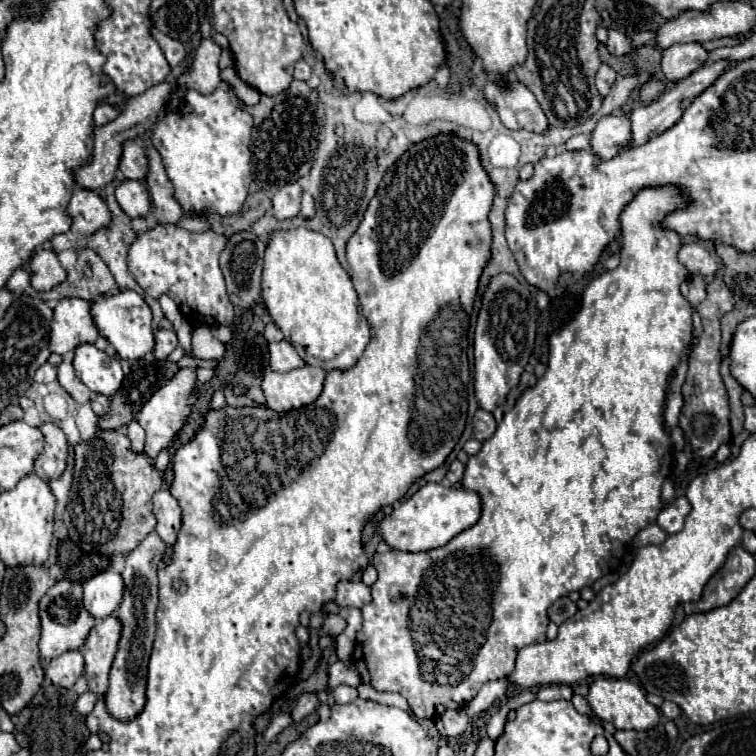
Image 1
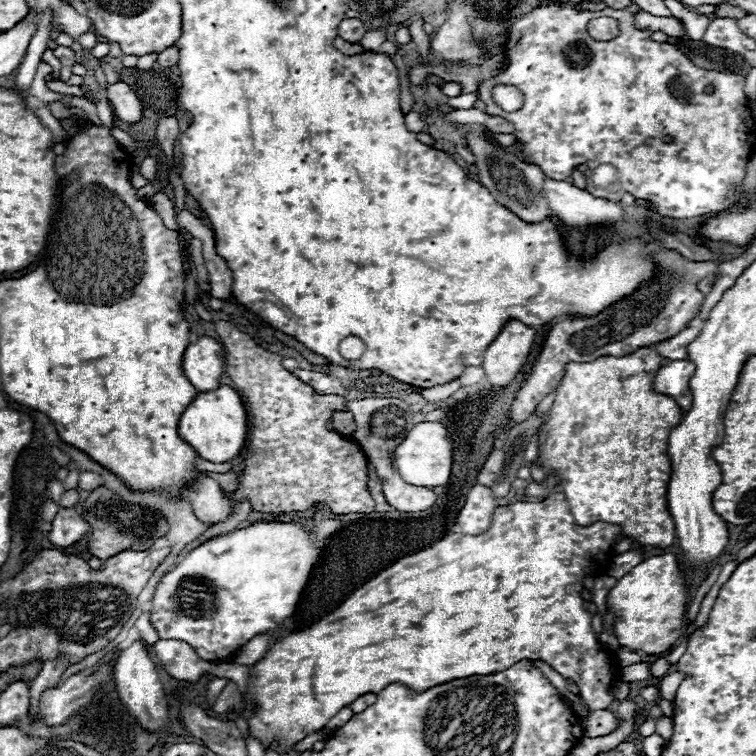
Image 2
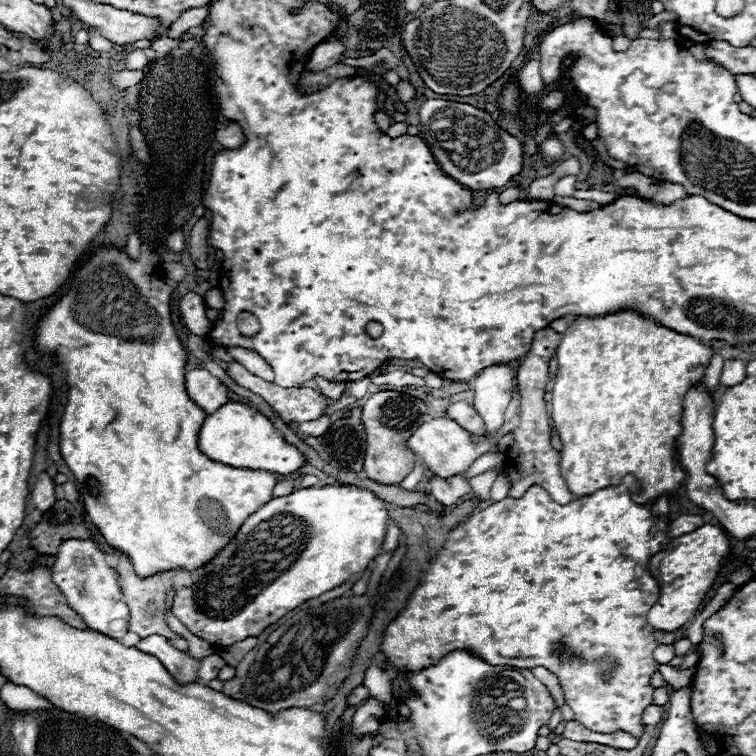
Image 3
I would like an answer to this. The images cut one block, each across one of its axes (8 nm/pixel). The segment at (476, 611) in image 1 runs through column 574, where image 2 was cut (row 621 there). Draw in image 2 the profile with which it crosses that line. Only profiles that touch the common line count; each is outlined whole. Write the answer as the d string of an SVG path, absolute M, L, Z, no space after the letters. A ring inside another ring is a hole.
M556 492L556 494L550 494L542 502L516 502L510 506L496 508L494 510L494 522L492 522L490 530L486 530L484 534L478 534L478 536L446 534L442 540L438 540L430 548L420 550L412 556L400 558L396 564L382 570L376 578L372 578L370 582L366 582L358 590L354 590L336 610L332 610L322 620L310 624L304 630L290 632L286 638L282 638L274 646L270 646L270 650L254 666L250 666L250 680L248 680L248 692L244 694L244 702L256 704L256 710L246 706L242 712L242 716L246 718L246 722L250 726L250 734L254 738L258 738L266 750L270 748L272 742L276 742L282 752L288 752L294 744L304 740L308 734L324 728L330 718L334 718L344 706L350 706L358 696L364 696L370 692L378 694L388 684L400 682L400 684L408 686L412 692L424 692L432 686L438 686L438 684L444 684L444 682L450 682L456 678L468 678L474 674L496 674L496 672L510 668L512 664L516 664L520 660L542 660L542 662L550 664L558 674L562 674L564 678L570 678L578 684L580 696L588 702L590 710L606 710L610 706L610 702L614 700L610 694L610 684L618 680L620 666L618 666L618 662L610 660L612 654L608 650L604 650L602 644L596 640L596 634L594 634L592 624L590 624L592 616L590 616L590 612L584 610L580 586L582 586L582 580L586 574L602 574L606 570L604 568L606 556L602 556L602 554L610 552L610 546L616 544L620 538L618 534L620 534L618 526L604 524L604 522L596 522L592 526L576 526L572 522L572 514L568 510L568 502L566 502L564 494Z

